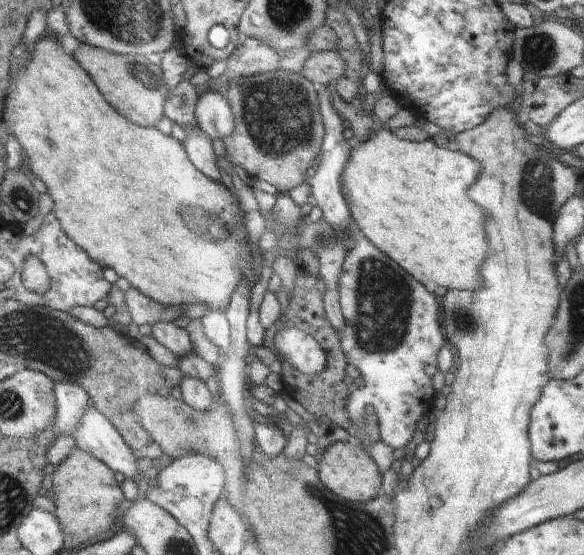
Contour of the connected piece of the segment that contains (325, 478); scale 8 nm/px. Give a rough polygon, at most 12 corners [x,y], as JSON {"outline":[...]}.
{"outline":[[334,442],[317,462],[322,484],[360,504],[381,496],[382,472],[360,444]]}

